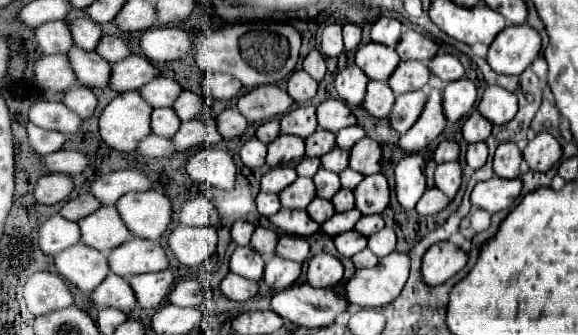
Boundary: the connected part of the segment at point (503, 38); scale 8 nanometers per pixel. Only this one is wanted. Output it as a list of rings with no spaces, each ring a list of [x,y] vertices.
[[[509,25],[489,45],[487,63],[499,75],[521,75],[539,51],[541,37],[533,27]]]

